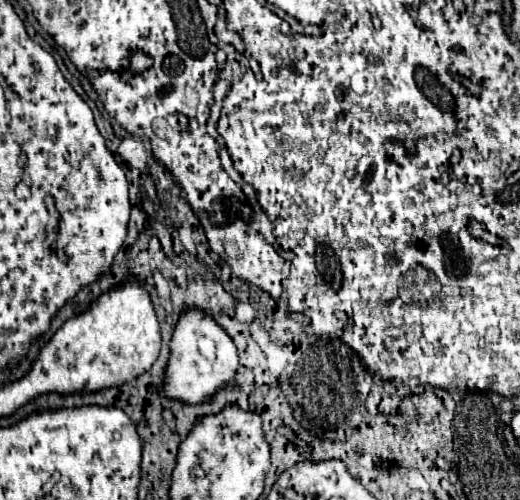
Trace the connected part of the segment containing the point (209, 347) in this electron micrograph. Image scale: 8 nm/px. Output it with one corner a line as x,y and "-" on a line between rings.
188,310
178,320
176,332
170,342
170,358
164,370
164,396
170,400
184,400
186,404
204,404
216,396
216,392
224,390
226,384
236,376
236,346
230,336
216,324
216,320
200,310

